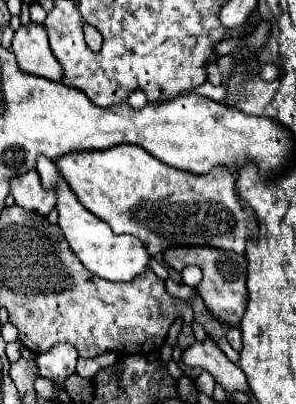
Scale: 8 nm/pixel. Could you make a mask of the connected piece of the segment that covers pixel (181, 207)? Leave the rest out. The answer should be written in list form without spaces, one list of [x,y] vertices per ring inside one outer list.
[[[115,145],[101,151],[71,151],[69,155],[55,159],[55,165],[87,211],[105,221],[111,231],[135,235],[153,257],[159,257],[161,251],[175,245],[209,245],[243,255],[247,241],[257,235],[255,213],[239,197],[231,171],[223,167],[215,167],[203,177],[187,171],[175,171],[175,167],[167,167],[165,163],[159,163],[159,159],[151,159],[151,153],[135,145]]]

